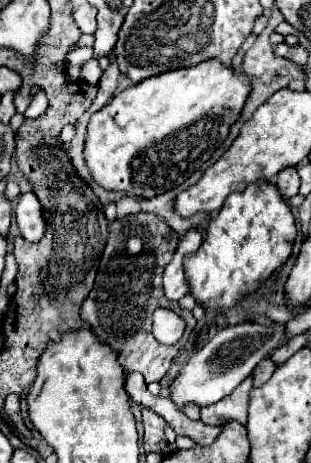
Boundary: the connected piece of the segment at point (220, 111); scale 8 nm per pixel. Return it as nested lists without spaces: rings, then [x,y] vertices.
[[[200,63],[182,71],[168,71],[154,79],[114,95],[108,105],[90,117],[84,139],[84,161],[94,181],[106,191],[132,193],[134,197],[154,197],[184,183],[190,173],[200,169],[228,135],[230,125],[242,113],[248,95],[246,75],[222,67],[222,63]]]

